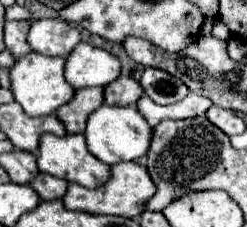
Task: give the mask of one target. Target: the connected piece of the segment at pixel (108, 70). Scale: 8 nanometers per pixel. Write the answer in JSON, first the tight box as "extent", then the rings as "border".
{"extent":[66,42,120,88],"border":[[[82,42],[66,56],[66,80],[74,88],[108,86],[120,76],[120,60],[102,48]]]}

